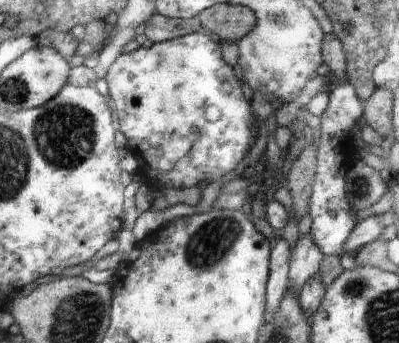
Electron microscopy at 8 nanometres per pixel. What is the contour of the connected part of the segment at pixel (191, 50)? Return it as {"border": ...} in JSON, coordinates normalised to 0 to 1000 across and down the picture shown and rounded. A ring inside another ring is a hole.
{"border":[[[501,93],[386,122],[381,137],[353,134],[331,155],[306,155],[276,190],[266,219],[271,280],[296,341],[298,382],[316,405],[321,440],[341,458],[356,510],[426,542],[501,545],[511,528],[579,513],[586,493],[622,458],[637,423],[637,341],[632,312],[607,271],[607,248],[581,195],[556,172],[556,131]],[[546,329],[541,347],[521,335]]]}

